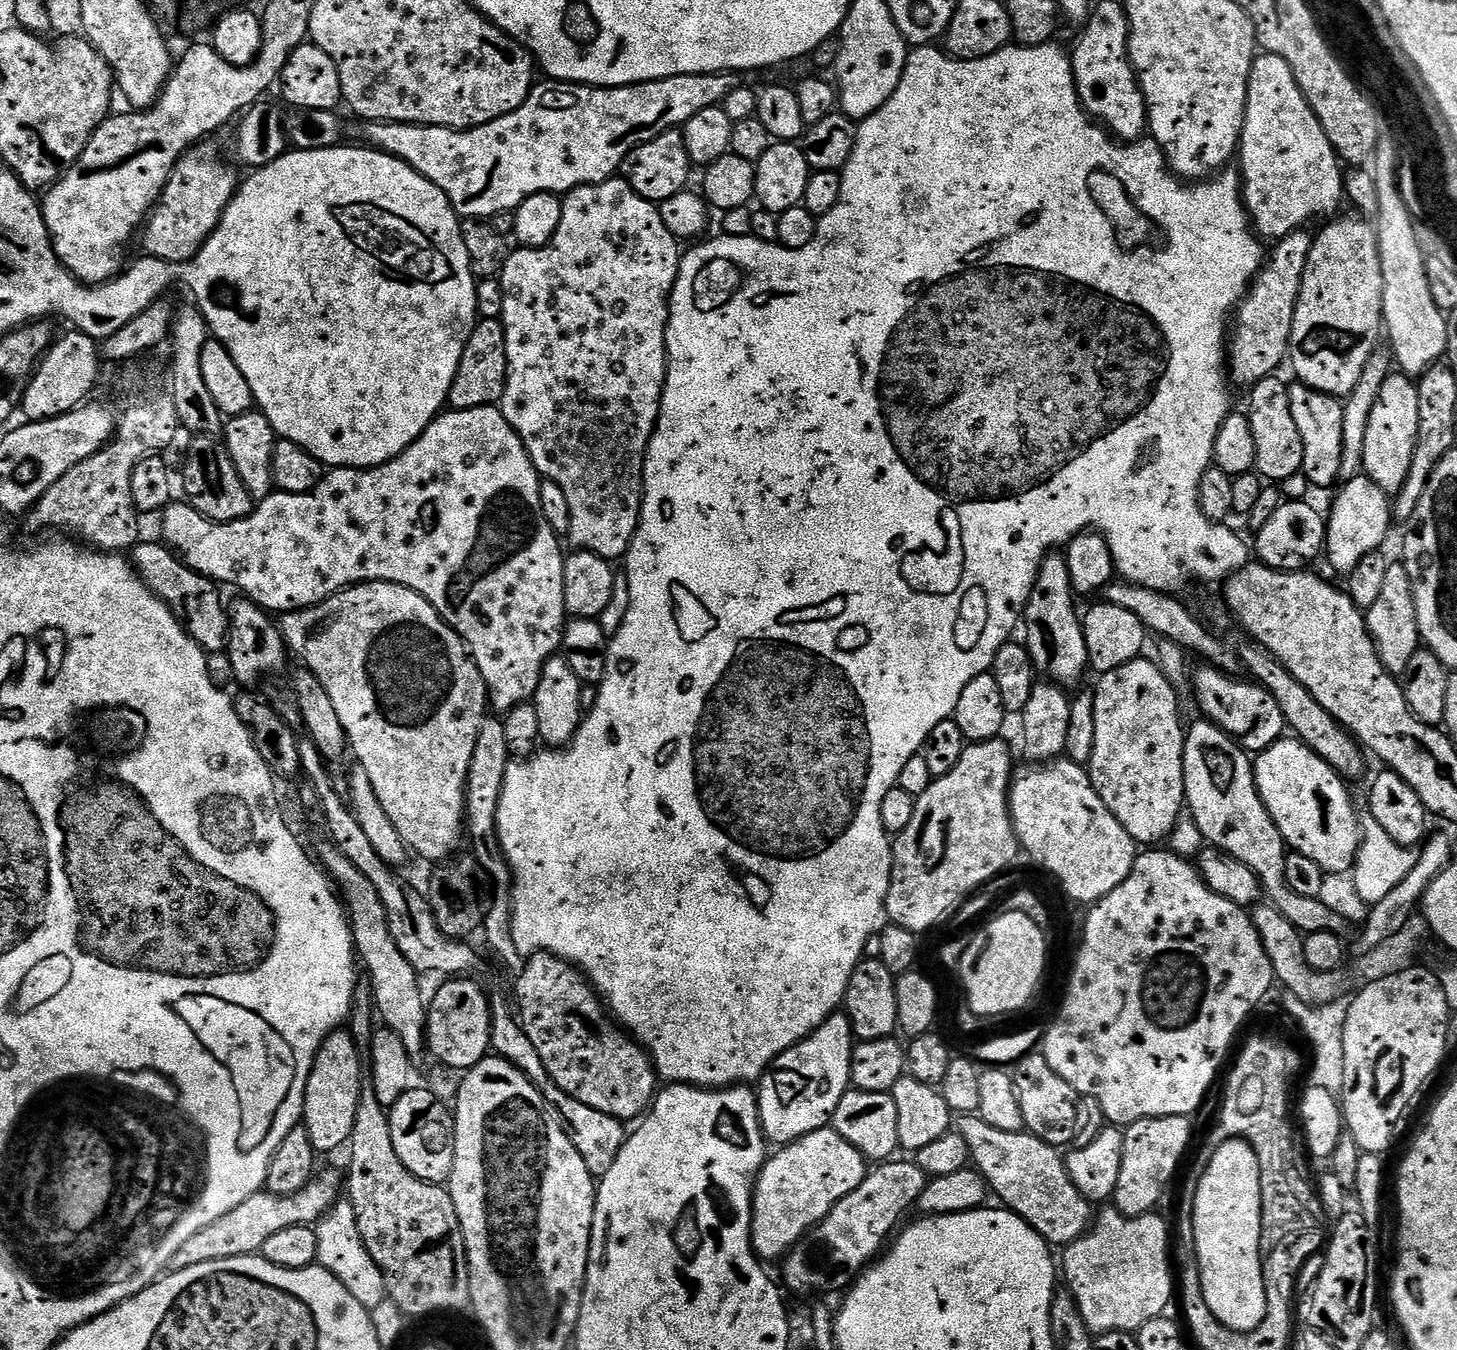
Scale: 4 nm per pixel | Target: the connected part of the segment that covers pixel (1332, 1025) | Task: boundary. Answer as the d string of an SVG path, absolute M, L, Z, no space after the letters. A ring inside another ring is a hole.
M1279 985L1273 986L1263 995L1263 1005L1276 1004L1280 1000L1283 1010L1296 1017L1303 1026L1307 1038L1316 1046L1316 1062L1312 1070L1311 1085L1318 1089L1329 1090L1333 1095L1342 1092L1345 1084L1345 1050L1344 1026L1350 1006L1353 1004L1354 994L1341 993L1340 997L1332 1003L1312 1007L1300 1002L1297 995L1288 989L1281 990ZM1280 992L1282 993L1280 996Z

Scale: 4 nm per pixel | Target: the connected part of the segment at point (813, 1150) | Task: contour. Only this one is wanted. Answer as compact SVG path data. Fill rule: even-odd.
M829 1126L827 1128L819 1128L810 1134L806 1134L802 1138L798 1138L792 1144L785 1144L776 1153L769 1155L765 1159L763 1168L760 1169L759 1176L756 1177L756 1190L752 1193L752 1251L756 1253L761 1261L769 1262L768 1260L779 1261L781 1258L791 1252L793 1246L812 1231L817 1224L821 1224L826 1218L826 1214L830 1214L830 1210L834 1210L834 1206L838 1202L842 1202L842 1198L846 1198L846 1194L850 1194L854 1190L858 1190L858 1186L862 1186L864 1177L870 1171L869 1161L864 1159L864 1155L858 1150L854 1150L854 1146L850 1146L850 1142L846 1142L846 1138L842 1138L842 1134L838 1134L835 1128Z

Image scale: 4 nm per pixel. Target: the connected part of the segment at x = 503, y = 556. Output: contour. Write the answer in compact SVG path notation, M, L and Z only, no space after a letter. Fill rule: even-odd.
M493 406L490 408L461 408L459 410L448 410L437 416L436 419L432 421L432 425L428 427L428 429L426 429L426 431L422 433L405 452L398 454L390 462L386 462L378 468L331 469L331 471L325 475L323 482L321 482L313 492L307 492L306 494L290 494L289 492L281 492L279 490L273 491L272 495L259 501L259 503L253 507L249 516L242 518L241 520L226 521L225 524L213 523L210 520L206 520L196 508L192 507L191 504L187 502L181 502L181 504L179 504L179 502L173 502L169 504L162 513L162 519L164 519L164 536L162 536L162 540L169 548L178 553L180 559L183 560L189 568L202 573L204 576L208 576L211 580L216 581L217 585L225 586L224 584L233 584L233 586L240 591L240 594L243 594L247 599L251 600L253 604L259 604L261 608L272 614L303 612L305 608L314 608L317 604L321 604L323 600L330 599L330 597L335 596L337 592L343 592L345 588L353 584L359 584L369 580L381 580L382 582L390 582L391 584L401 584L410 590L414 590L418 594L422 594L422 598L426 598L426 602L430 602L430 606L434 606L434 610L438 610L440 617L442 617L444 621L446 621L448 625L462 637L465 644L468 645L472 653L472 660L478 666L480 676L484 679L486 686L488 687L491 707L495 709L497 713L503 714L509 712L514 706L529 703L529 701L535 697L536 691L538 690L538 682L542 678L542 670L544 669L545 662L557 655L557 653L561 651L564 643L564 629L566 627L566 613L564 610L564 562L566 559L566 552L563 552L563 550L560 549L560 544L562 544L561 537L556 535L556 532L550 526L550 522L546 522L546 514L542 514L542 498L540 497L541 479L542 477L540 473L537 472L536 468L532 465L532 459L529 458L528 451L524 448L524 443L520 441L520 435L512 429L510 422L506 422L506 418L500 413L499 407Z

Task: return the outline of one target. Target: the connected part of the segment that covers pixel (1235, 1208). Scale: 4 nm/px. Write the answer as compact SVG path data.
M1242 1139L1221 1140L1215 1145L1208 1165L1200 1172L1198 1194L1194 1198L1194 1242L1200 1267L1202 1294L1214 1317L1232 1331L1252 1332L1266 1314L1266 1261L1260 1257L1264 1223L1262 1222L1262 1178L1258 1154Z

